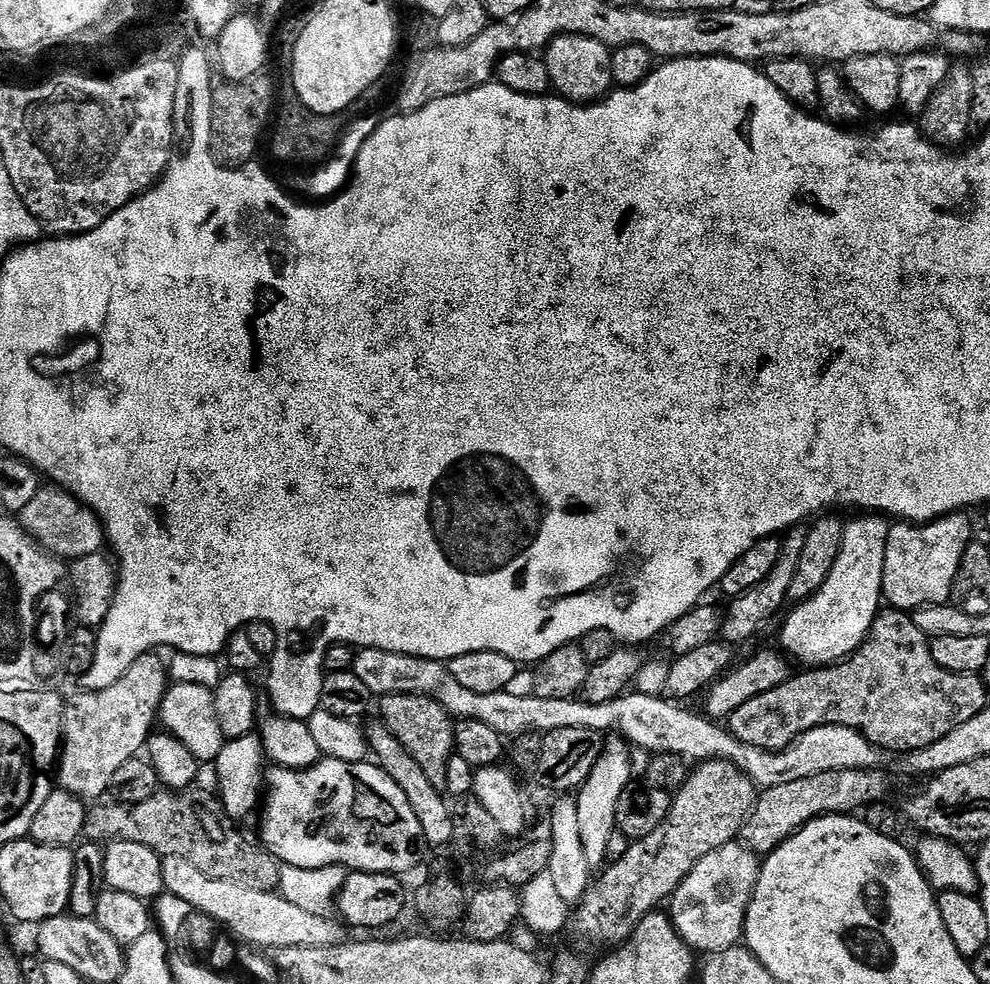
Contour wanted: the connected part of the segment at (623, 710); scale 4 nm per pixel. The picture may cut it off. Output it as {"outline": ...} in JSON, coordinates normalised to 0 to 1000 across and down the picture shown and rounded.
{"outline":[[[366,659],[360,663],[355,677],[355,683],[364,690],[370,701],[374,701],[377,708],[387,709],[398,705],[418,705],[419,707],[434,707],[438,713],[445,715],[448,721],[462,733],[481,732],[487,738],[495,738],[506,750],[520,750],[537,745],[553,746],[560,742],[600,742],[607,746],[625,746],[633,752],[635,757],[643,761],[652,760],[655,766],[674,766],[684,770],[710,774],[712,772],[736,772],[741,778],[749,782],[765,802],[771,803],[782,799],[791,799],[794,795],[803,795],[809,791],[822,791],[822,787],[838,787],[838,783],[875,783],[888,782],[889,775],[895,771],[894,765],[887,758],[883,758],[874,748],[855,738],[835,736],[820,740],[804,750],[797,760],[789,760],[786,764],[778,764],[773,760],[758,758],[755,752],[746,752],[740,748],[734,739],[715,731],[714,727],[706,723],[698,724],[695,717],[688,717],[671,707],[654,707],[644,702],[631,705],[622,711],[611,715],[594,715],[588,709],[543,709],[536,705],[520,707],[520,702],[514,701],[503,705],[478,705],[471,701],[455,686],[452,674],[415,667],[405,663],[395,663],[389,659]]]}

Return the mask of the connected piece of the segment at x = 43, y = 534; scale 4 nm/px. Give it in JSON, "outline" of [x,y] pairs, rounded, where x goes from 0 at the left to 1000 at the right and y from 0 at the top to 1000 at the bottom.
{"outline":[[[42,494],[38,502],[34,502],[30,514],[19,520],[18,532],[44,560],[66,571],[87,567],[87,563],[102,560],[107,553],[100,524],[60,494]]]}

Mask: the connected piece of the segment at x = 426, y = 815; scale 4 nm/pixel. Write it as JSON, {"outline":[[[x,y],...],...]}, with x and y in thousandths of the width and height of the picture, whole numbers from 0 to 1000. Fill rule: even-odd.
{"outline":[[[383,730],[376,731],[371,733],[373,736],[367,737],[375,771],[391,789],[398,791],[398,795],[402,795],[402,803],[406,803],[406,807],[410,807],[410,815],[414,815],[414,823],[418,823],[418,827],[422,831],[422,839],[426,839],[429,859],[433,863],[454,861],[459,852],[459,835],[449,806],[440,801],[438,795],[434,795],[430,791],[430,787],[426,787],[426,778],[422,778],[420,771],[414,767],[414,762],[410,762],[410,758],[406,758],[406,754],[402,754],[402,750],[398,750],[398,746],[394,746],[388,733]]]}

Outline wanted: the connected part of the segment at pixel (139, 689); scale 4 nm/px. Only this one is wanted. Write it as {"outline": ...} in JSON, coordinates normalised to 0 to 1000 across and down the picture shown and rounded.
{"outline":[[[161,666],[140,667],[135,677],[131,677],[131,681],[127,681],[127,685],[123,685],[115,697],[107,697],[107,701],[98,703],[78,702],[78,707],[66,714],[63,763],[59,768],[59,797],[64,804],[86,815],[100,814],[104,810],[101,808],[109,805],[109,796],[111,791],[115,791],[115,786],[124,776],[142,767],[162,727],[164,709],[172,698],[171,676],[158,667]]]}

